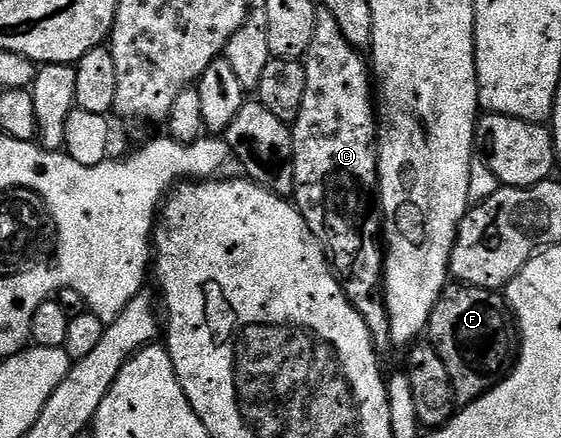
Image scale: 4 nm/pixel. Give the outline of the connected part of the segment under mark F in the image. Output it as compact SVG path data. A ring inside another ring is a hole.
M459 282L449 283L432 307L426 336L434 350L438 350L438 358L446 362L446 370L450 370L450 382L454 386L457 405L460 406L472 404L479 396L485 396L493 386L501 384L520 359L520 330L516 323L516 314L507 299L491 288L479 288Z

